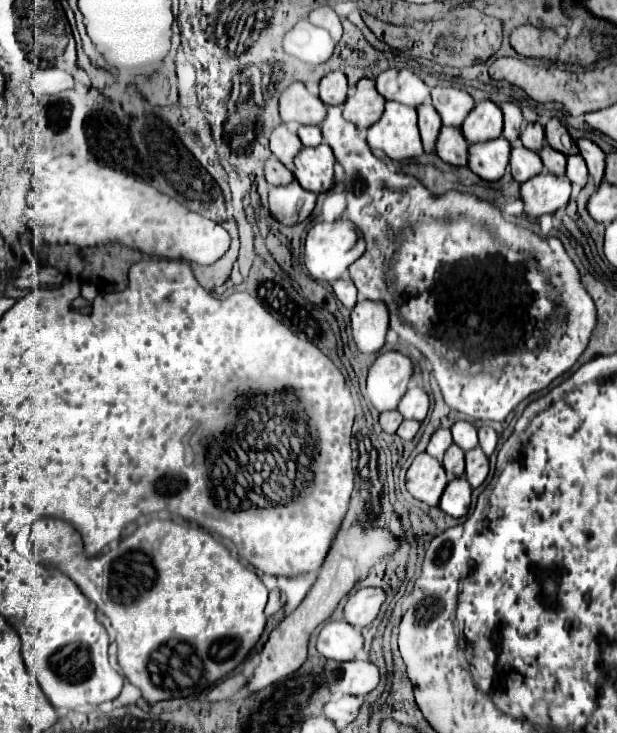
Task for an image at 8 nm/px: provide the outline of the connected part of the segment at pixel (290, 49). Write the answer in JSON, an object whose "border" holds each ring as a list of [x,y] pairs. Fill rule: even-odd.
{"border":[[[300,20],[284,38],[284,50],[312,66],[326,62],[332,56],[334,46],[336,44],[330,34],[324,28],[310,24],[308,20]]]}

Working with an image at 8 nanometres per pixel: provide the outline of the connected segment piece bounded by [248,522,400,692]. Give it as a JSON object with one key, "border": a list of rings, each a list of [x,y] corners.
{"border":[[[354,522],[348,528],[338,528],[336,540],[332,542],[328,558],[324,560],[324,564],[318,570],[314,586],[306,594],[306,598],[300,602],[300,606],[294,608],[270,632],[270,638],[268,638],[268,642],[264,644],[264,648],[260,652],[262,662],[254,670],[252,678],[248,680],[248,688],[250,688],[248,692],[256,692],[260,688],[266,688],[266,686],[274,684],[276,680],[280,680],[280,678],[290,676],[292,672],[296,672],[304,664],[304,660],[308,656],[308,640],[310,640],[310,634],[314,632],[314,628],[320,626],[322,622],[326,622],[334,614],[338,602],[354,588],[356,582],[364,580],[368,576],[368,572],[382,558],[388,558],[388,556],[396,554],[398,548],[400,548],[400,540],[388,528],[362,526],[360,522]]]}

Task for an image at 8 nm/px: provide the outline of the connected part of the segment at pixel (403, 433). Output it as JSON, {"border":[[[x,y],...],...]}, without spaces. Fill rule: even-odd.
{"border":[[[404,420],[404,422],[400,424],[400,428],[398,428],[396,434],[398,434],[400,438],[404,438],[404,440],[412,440],[412,438],[416,436],[418,428],[420,428],[420,422],[418,422],[418,420]]]}

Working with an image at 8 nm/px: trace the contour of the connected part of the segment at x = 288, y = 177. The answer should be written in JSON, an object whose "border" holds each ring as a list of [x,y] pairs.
{"border":[[[274,156],[266,162],[264,172],[266,172],[266,182],[272,186],[284,186],[294,180],[294,174],[284,164],[280,164]]]}

